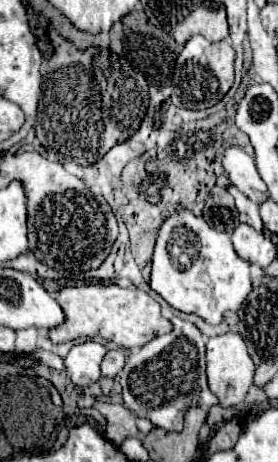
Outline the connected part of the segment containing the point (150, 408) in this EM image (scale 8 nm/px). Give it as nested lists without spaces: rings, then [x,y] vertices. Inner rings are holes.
[[[172,318],[172,322],[174,330],[170,334],[152,338],[142,348],[130,352],[120,374],[120,384],[126,408],[130,408],[140,418],[148,418],[158,428],[180,432],[186,406],[190,408],[190,402],[198,402],[200,396],[200,408],[208,410],[216,404],[216,396],[206,384],[206,348],[198,328],[180,318]]]

